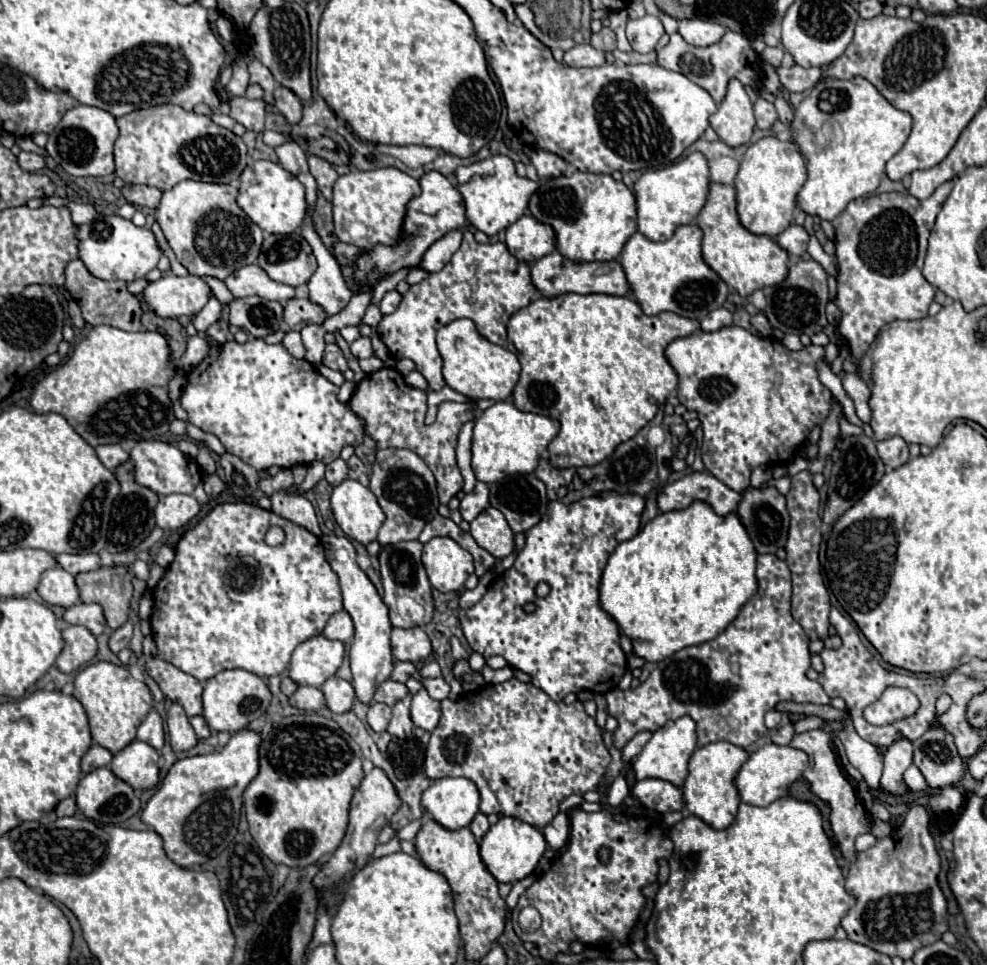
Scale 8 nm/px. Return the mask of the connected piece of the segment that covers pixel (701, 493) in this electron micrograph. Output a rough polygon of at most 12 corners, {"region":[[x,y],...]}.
{"region":[[708,472],[688,474],[658,492],[662,512],[706,502],[728,516],[740,502]]}

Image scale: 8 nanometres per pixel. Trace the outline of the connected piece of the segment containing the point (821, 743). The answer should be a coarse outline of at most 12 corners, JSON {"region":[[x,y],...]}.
{"region":[[796,734],[810,756],[802,778],[824,800],[842,864],[856,862],[854,842],[872,830],[866,808],[836,764],[832,734]]}

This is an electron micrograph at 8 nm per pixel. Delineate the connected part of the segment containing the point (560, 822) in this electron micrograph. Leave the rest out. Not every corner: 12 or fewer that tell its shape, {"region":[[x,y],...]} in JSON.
{"region":[[568,814],[556,818],[542,828],[546,844],[560,850],[568,840]]}

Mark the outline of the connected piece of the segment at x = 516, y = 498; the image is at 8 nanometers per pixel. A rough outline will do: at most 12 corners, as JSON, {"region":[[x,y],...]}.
{"region":[[512,474],[490,488],[514,534],[536,526],[548,506],[534,474]]}

